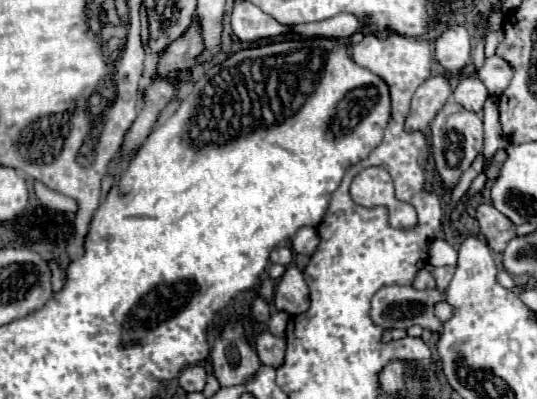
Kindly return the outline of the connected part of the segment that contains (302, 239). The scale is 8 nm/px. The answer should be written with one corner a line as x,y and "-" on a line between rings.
304,227
298,230
291,242
295,253
311,256
320,242
316,228

